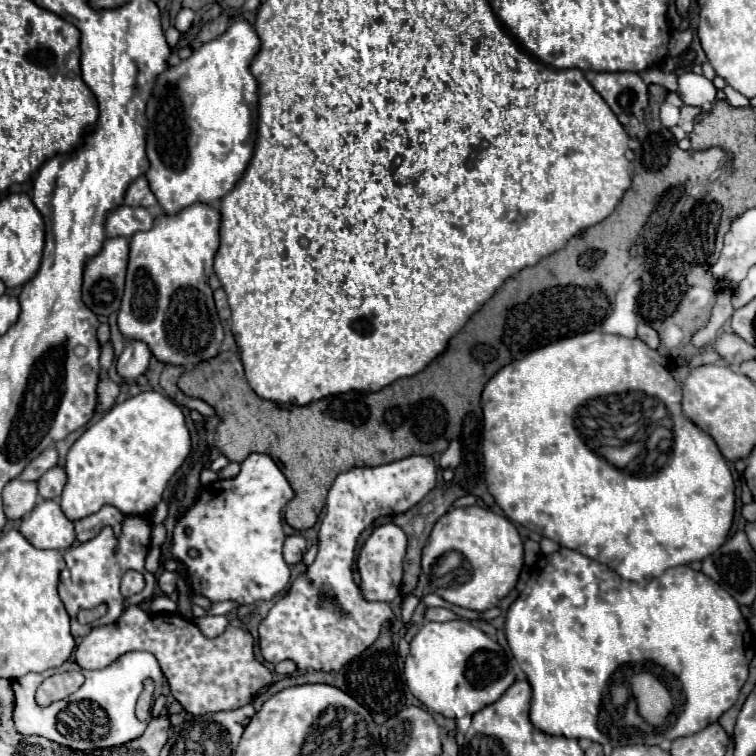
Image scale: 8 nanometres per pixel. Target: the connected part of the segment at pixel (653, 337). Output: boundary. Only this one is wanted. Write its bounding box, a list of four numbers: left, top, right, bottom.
[638,323,660,349]

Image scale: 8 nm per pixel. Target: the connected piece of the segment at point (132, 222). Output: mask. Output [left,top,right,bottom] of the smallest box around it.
[106,205,154,237]

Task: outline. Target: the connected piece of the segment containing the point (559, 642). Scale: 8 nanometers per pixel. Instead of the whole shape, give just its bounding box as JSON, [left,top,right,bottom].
[506,549,754,747]

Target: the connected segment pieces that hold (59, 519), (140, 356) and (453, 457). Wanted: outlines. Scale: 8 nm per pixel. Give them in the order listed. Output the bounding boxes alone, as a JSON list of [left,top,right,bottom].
[[20,499,76,549],[116,341,152,383],[438,441,460,469]]

